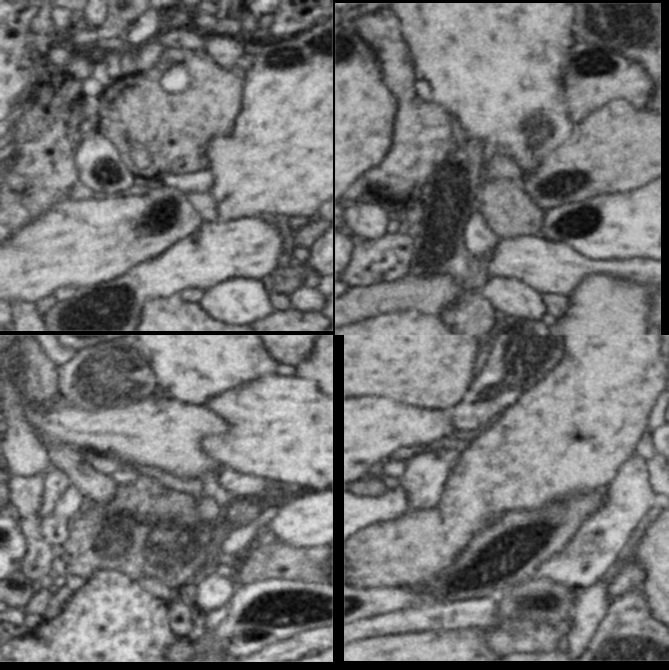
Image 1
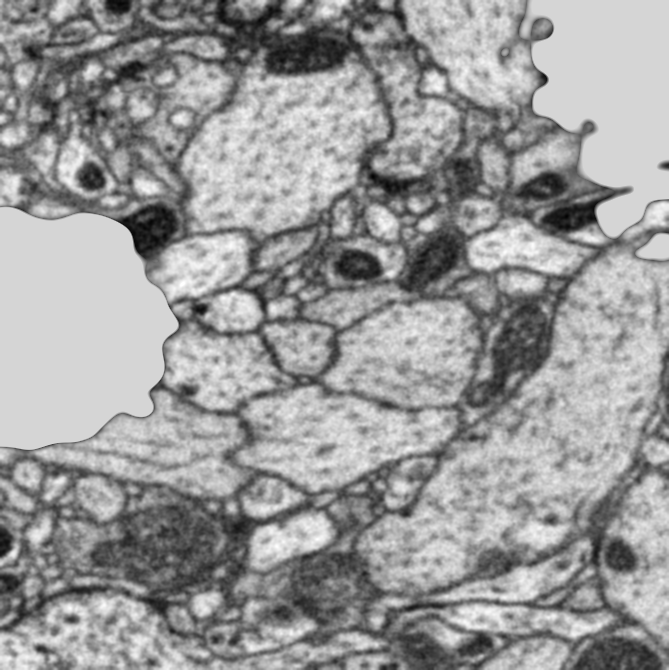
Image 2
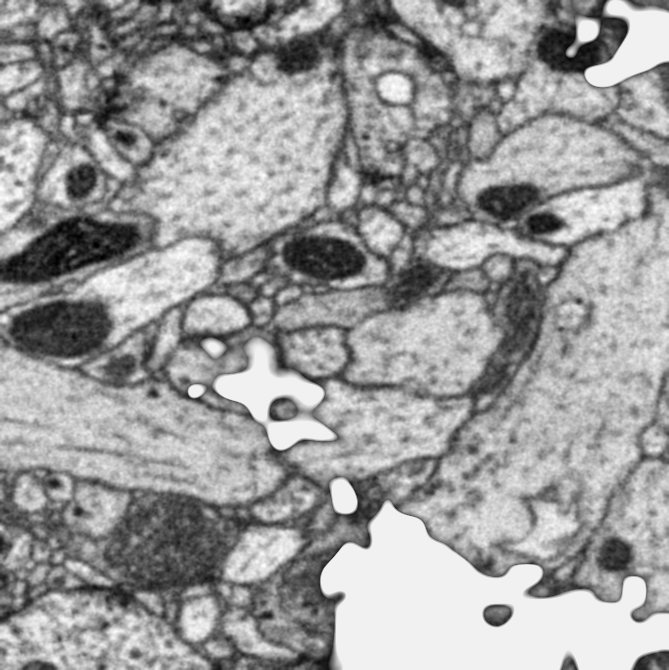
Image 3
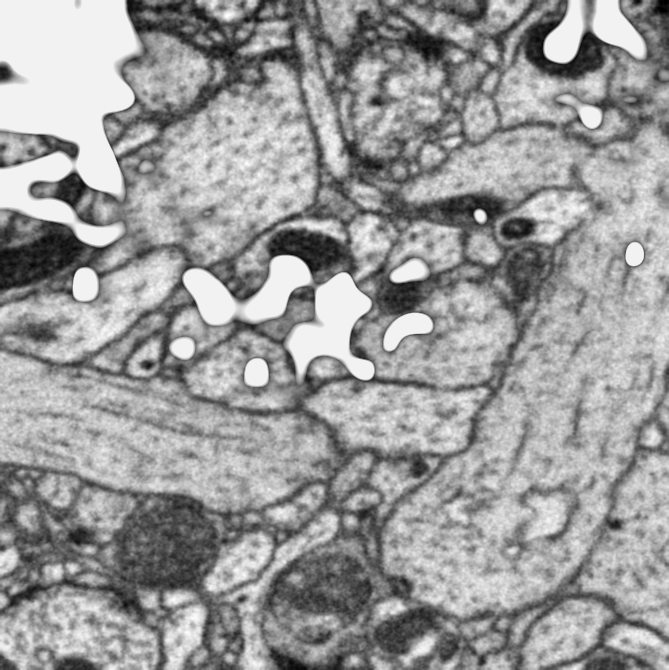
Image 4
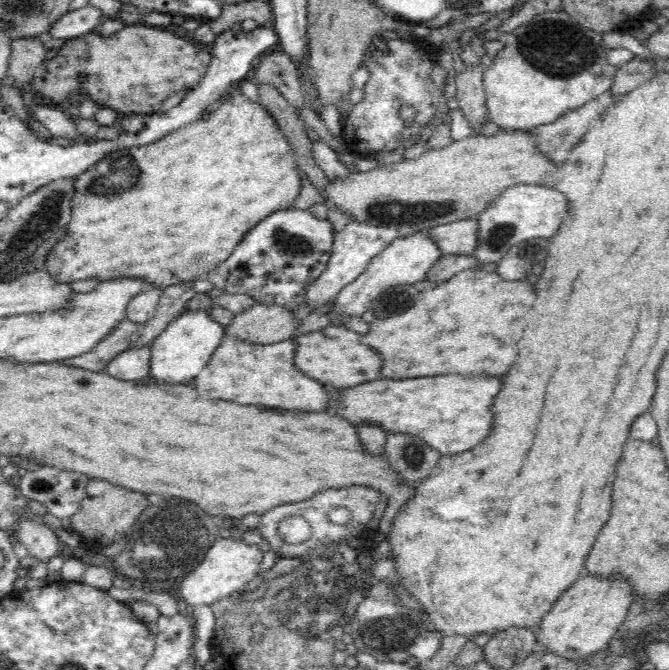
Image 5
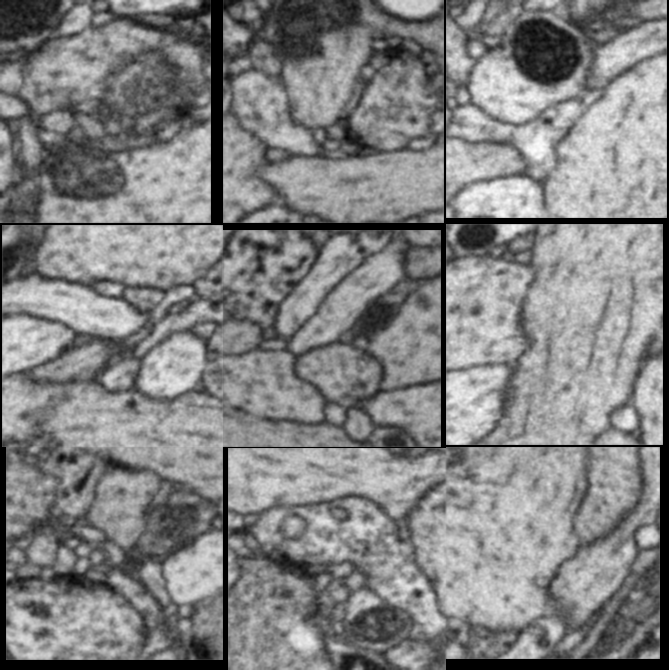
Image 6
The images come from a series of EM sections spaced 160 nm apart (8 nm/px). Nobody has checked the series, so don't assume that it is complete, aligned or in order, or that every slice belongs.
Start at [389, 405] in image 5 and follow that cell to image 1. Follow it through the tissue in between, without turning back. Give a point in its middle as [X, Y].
[288, 429]

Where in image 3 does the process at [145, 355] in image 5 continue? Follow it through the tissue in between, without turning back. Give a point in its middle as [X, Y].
[169, 335]

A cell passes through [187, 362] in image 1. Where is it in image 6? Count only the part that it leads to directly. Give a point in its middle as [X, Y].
[264, 383]

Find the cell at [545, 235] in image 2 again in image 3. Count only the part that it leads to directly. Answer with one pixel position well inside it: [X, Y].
[465, 248]

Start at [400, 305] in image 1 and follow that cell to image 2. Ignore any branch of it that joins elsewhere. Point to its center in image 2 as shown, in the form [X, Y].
[341, 308]

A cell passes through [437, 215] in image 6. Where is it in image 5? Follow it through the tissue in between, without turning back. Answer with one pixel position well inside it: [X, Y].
[461, 238]

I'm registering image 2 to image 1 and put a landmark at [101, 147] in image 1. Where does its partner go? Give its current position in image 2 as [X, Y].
[96, 154]

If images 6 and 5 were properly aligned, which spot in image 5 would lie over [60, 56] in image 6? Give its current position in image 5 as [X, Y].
[72, 53]

